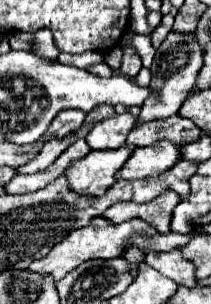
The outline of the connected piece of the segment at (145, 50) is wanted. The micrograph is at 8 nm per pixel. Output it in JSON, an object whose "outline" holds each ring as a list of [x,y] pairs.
{"outline":[[[134,35],[132,45],[142,55],[142,65],[150,67],[152,59],[154,59],[154,47],[150,45],[150,37],[148,35]]]}

